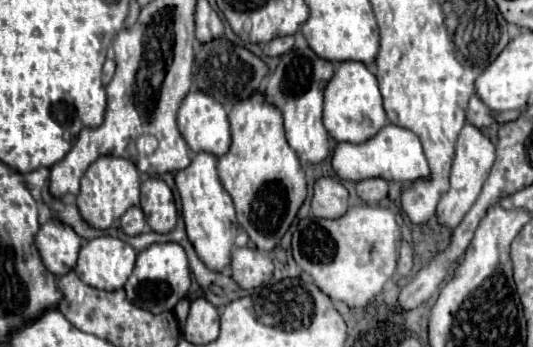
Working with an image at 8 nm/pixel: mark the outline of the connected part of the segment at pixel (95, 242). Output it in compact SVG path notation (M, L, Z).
M96 237L78 255L76 275L96 289L114 291L124 287L134 269L136 251L116 237Z

